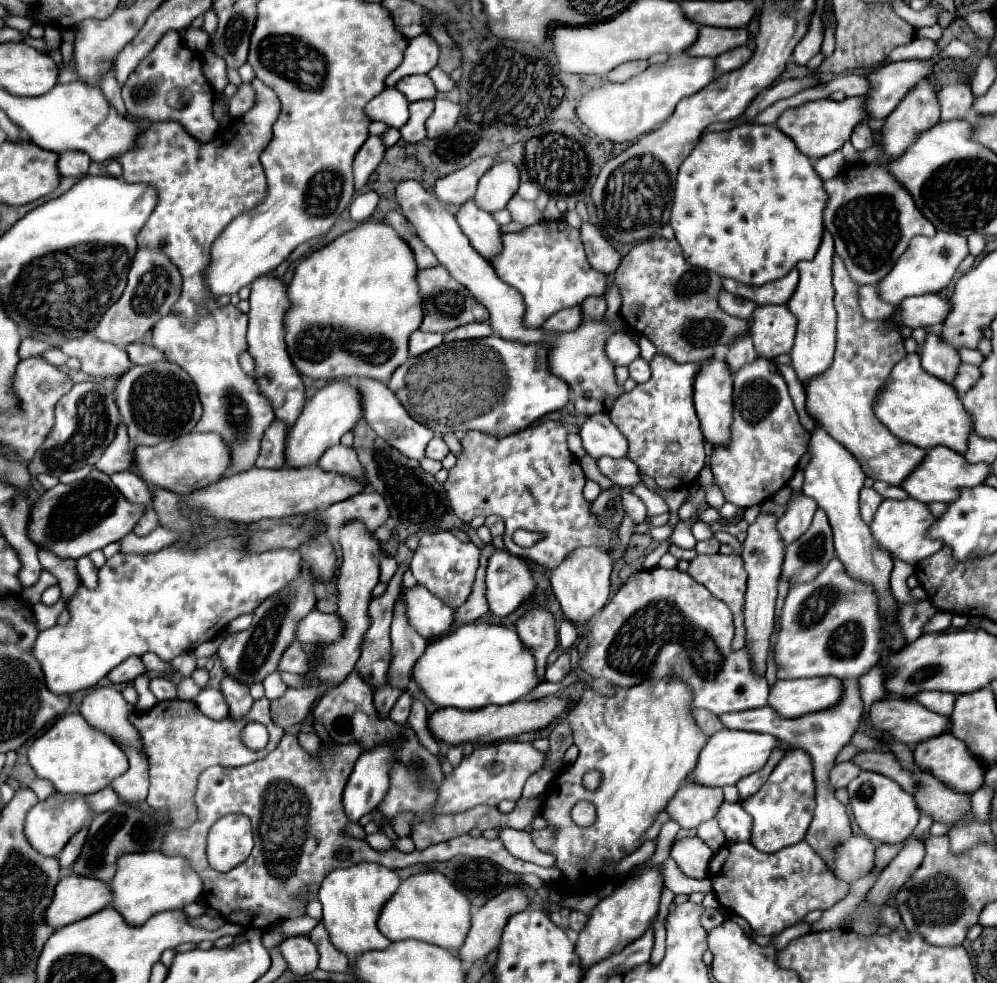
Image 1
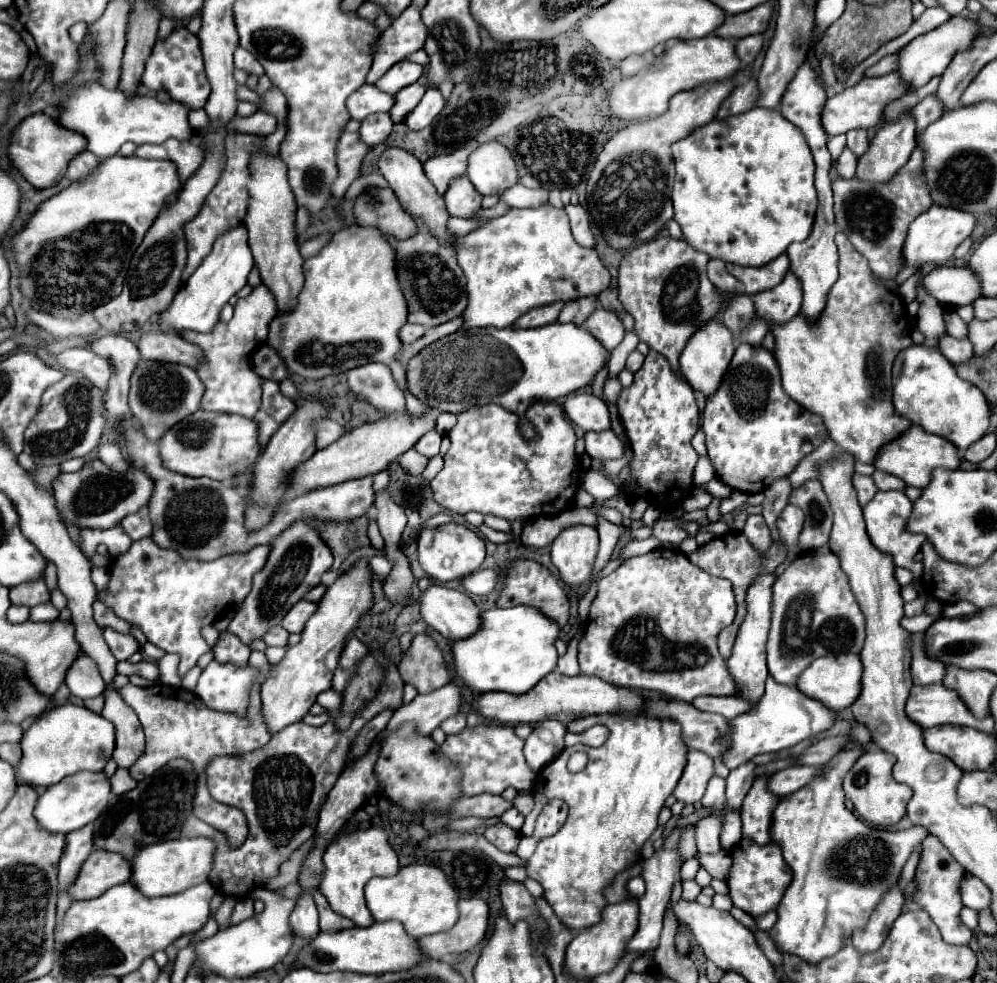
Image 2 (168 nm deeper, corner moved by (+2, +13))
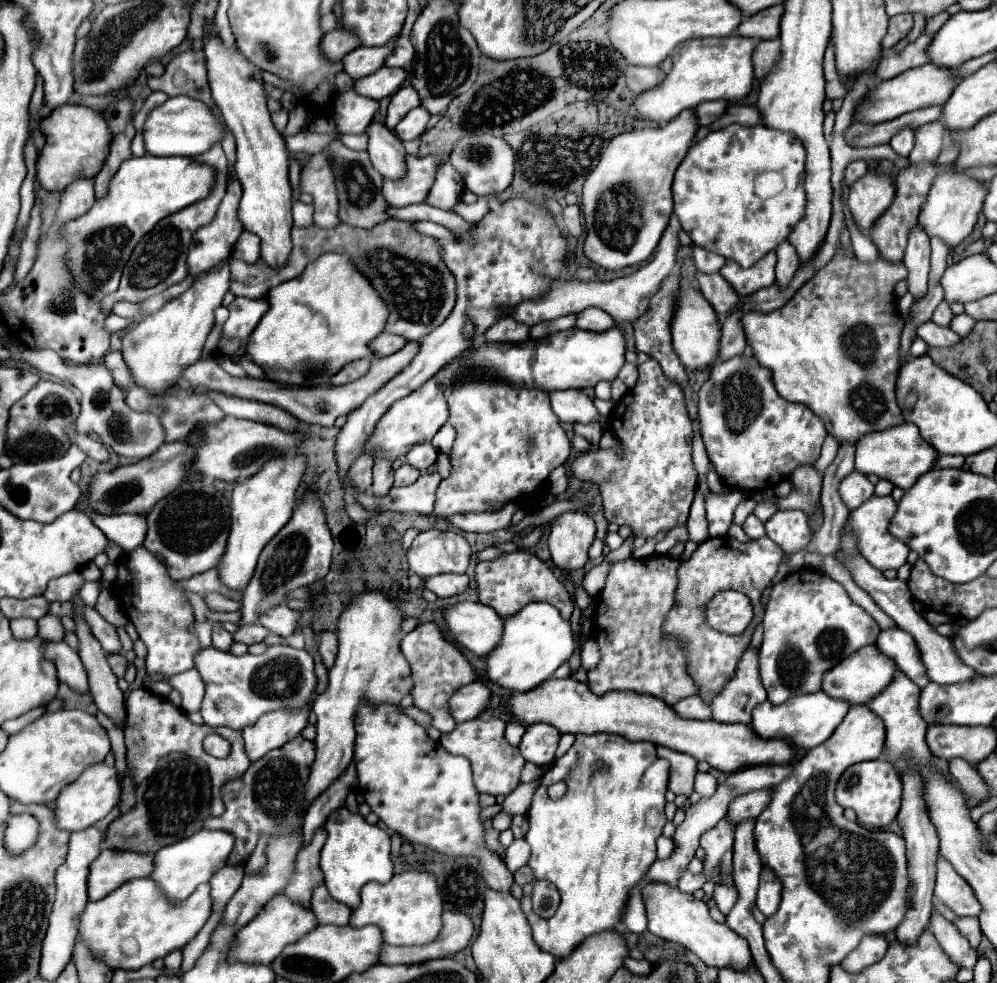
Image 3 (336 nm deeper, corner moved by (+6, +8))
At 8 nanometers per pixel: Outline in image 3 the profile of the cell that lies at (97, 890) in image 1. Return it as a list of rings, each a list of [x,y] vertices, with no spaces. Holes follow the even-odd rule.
[[[101,850],[89,872],[89,900],[101,900],[127,880],[149,876],[153,872],[153,858],[155,854]]]

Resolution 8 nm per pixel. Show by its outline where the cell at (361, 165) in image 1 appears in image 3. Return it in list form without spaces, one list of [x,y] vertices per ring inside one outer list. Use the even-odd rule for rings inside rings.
[[[325,152],[313,154],[301,170],[299,192],[313,196],[313,224],[319,228],[337,226],[337,190],[333,188],[333,172]]]

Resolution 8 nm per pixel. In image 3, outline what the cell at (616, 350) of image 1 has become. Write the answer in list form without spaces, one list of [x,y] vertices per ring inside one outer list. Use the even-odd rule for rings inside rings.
[[[585,308],[577,314],[577,322],[575,326],[581,328],[581,330],[597,330],[597,332],[603,332],[605,328],[611,328],[615,322],[613,318],[603,312],[601,308]]]

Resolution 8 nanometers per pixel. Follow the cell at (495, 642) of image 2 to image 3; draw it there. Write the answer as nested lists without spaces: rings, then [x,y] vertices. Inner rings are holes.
[[[531,602],[521,612],[505,618],[501,644],[487,656],[487,678],[511,692],[529,692],[565,664],[575,652],[575,640],[569,620],[547,602]]]

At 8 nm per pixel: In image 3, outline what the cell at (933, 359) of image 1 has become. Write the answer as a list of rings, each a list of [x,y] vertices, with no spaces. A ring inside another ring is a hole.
[[[915,224],[909,230],[909,244],[905,250],[905,266],[909,270],[907,282],[909,282],[909,292],[915,298],[923,298],[927,294],[927,276],[929,276],[929,256],[931,256],[931,246],[929,246],[929,236],[925,230]]]

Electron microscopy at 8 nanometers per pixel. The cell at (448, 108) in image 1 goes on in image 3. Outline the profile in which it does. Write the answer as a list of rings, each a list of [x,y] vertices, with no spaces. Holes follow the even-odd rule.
[[[415,108],[411,110],[397,126],[395,126],[395,134],[399,136],[399,140],[413,140],[419,138],[425,132],[425,126],[429,122],[431,114],[425,112],[423,108]]]

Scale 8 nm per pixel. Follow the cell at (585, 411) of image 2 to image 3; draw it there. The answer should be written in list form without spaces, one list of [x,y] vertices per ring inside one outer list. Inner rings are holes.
[[[553,390],[549,392],[551,408],[559,416],[561,422],[601,422],[603,428],[607,428],[607,418],[599,416],[597,408],[593,406],[591,398],[587,398],[581,390]]]

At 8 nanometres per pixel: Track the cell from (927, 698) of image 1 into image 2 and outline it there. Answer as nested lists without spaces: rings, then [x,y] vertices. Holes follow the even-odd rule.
[[[913,633],[911,635],[911,651],[913,651],[913,663],[911,663],[911,677],[915,685],[935,685],[935,683],[943,683],[945,677],[945,667],[941,667],[941,663],[933,663],[933,659],[925,659],[925,655],[921,655],[921,639],[923,633]]]

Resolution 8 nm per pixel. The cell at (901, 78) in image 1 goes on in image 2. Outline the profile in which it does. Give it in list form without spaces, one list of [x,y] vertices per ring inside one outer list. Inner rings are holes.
[[[951,17],[945,25],[925,33],[925,35],[919,35],[917,39],[913,39],[909,45],[905,45],[903,49],[899,49],[895,55],[897,55],[897,73],[899,77],[909,83],[909,87],[917,89],[917,87],[923,87],[925,83],[929,83],[935,75],[941,75],[945,71],[945,67],[949,65],[951,61],[951,55],[955,55],[955,51],[959,49],[965,49],[971,39],[975,39],[977,35],[981,35],[981,25],[977,21],[967,21],[967,19],[961,19],[961,17]]]

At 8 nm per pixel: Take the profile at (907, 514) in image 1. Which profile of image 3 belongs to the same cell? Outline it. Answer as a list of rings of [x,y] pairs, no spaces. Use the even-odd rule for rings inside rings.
[[[871,496],[859,508],[851,510],[849,520],[845,524],[845,532],[853,534],[857,538],[857,548],[859,548],[861,556],[867,558],[867,562],[871,566],[875,566],[877,570],[889,570],[889,568],[897,570],[899,566],[903,566],[907,562],[909,548],[905,544],[901,544],[901,540],[895,540],[895,536],[891,536],[887,530],[887,524],[893,518],[895,510],[897,510],[897,502],[891,496],[885,496],[885,498]]]

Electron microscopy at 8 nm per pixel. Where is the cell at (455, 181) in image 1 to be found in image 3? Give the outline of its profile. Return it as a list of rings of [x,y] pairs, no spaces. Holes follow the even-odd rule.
[[[405,156],[407,172],[399,180],[385,178],[381,194],[385,196],[385,202],[389,206],[409,206],[419,204],[429,194],[429,188],[433,186],[433,172],[437,170],[437,158],[435,156]]]

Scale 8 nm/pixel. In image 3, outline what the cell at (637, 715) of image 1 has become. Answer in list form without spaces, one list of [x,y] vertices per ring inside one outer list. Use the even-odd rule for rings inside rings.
[[[577,734],[577,740],[575,744],[563,755],[559,760],[553,762],[553,766],[549,768],[547,774],[543,774],[543,784],[539,786],[539,790],[535,792],[533,796],[533,804],[529,808],[529,830],[525,834],[525,840],[529,842],[531,846],[531,858],[529,858],[529,866],[533,868],[533,876],[537,880],[549,880],[557,886],[559,894],[561,894],[561,904],[555,912],[553,918],[545,920],[545,918],[539,918],[533,910],[531,910],[531,884],[525,884],[523,886],[523,898],[521,898],[521,908],[523,912],[527,914],[527,920],[529,920],[529,926],[533,928],[533,940],[537,942],[537,946],[549,954],[553,954],[555,958],[565,958],[569,956],[585,938],[593,936],[593,934],[601,934],[601,932],[617,932],[619,930],[619,924],[621,924],[621,914],[625,910],[625,904],[629,900],[629,892],[639,886],[649,870],[649,866],[655,862],[657,854],[655,854],[655,840],[661,836],[661,830],[667,822],[665,818],[665,812],[663,812],[663,806],[665,806],[665,790],[667,790],[667,780],[669,780],[669,762],[667,760],[661,760],[657,758],[655,754],[655,746],[651,742],[629,742],[625,740],[623,736],[613,736],[613,734],[593,734],[593,736],[581,736]],[[601,760],[605,764],[605,770],[603,772],[595,772],[593,770],[593,764]],[[563,780],[567,784],[567,794],[561,798],[561,800],[551,800],[547,796],[547,786],[555,784]]]

